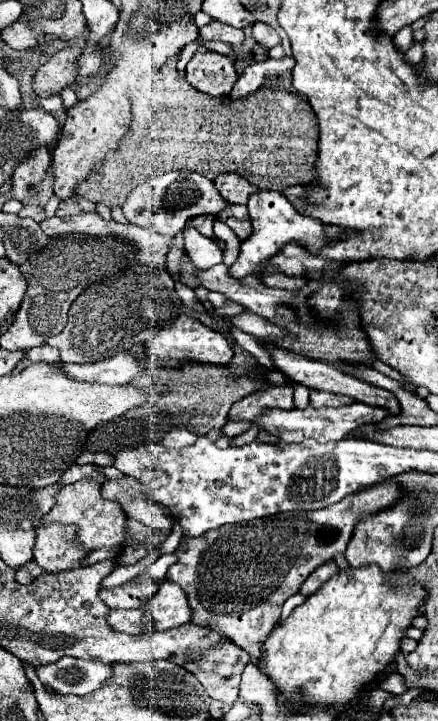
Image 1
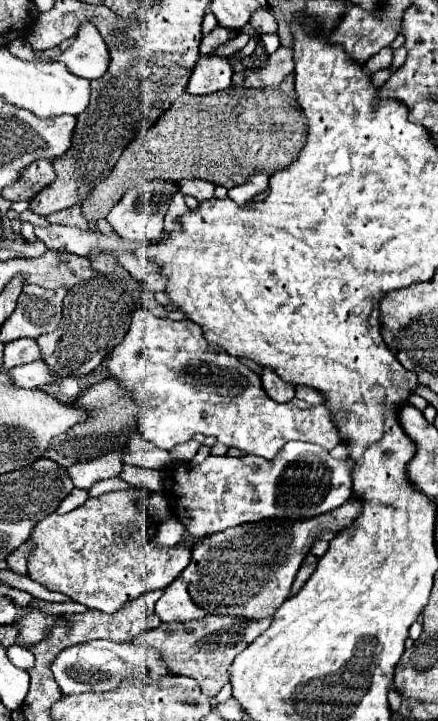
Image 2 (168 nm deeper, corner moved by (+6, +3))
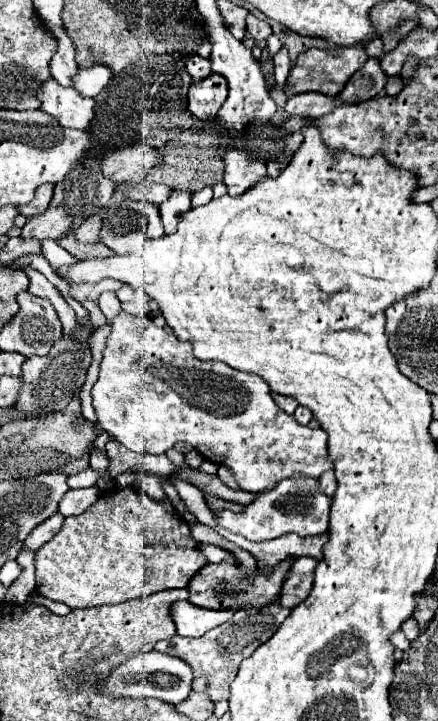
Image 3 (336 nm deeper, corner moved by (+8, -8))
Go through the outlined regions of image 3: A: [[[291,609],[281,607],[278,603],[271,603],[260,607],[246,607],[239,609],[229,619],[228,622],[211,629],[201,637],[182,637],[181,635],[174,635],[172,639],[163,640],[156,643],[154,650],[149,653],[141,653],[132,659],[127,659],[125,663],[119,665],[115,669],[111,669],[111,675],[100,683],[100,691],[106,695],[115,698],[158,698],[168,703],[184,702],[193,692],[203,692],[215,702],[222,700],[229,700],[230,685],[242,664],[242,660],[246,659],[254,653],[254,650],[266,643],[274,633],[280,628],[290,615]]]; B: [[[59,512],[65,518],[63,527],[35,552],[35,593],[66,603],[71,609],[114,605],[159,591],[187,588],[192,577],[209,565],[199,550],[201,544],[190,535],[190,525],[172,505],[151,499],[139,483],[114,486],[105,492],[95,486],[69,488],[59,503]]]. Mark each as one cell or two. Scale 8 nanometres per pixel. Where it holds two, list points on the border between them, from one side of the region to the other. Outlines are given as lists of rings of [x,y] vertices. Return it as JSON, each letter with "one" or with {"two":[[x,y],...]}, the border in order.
{"A":{"two":[[154,650],[178,655],[190,665],[194,673],[191,684],[193,691]]},"B":{"two":[[100,492],[97,499],[86,510],[65,518]]}}

